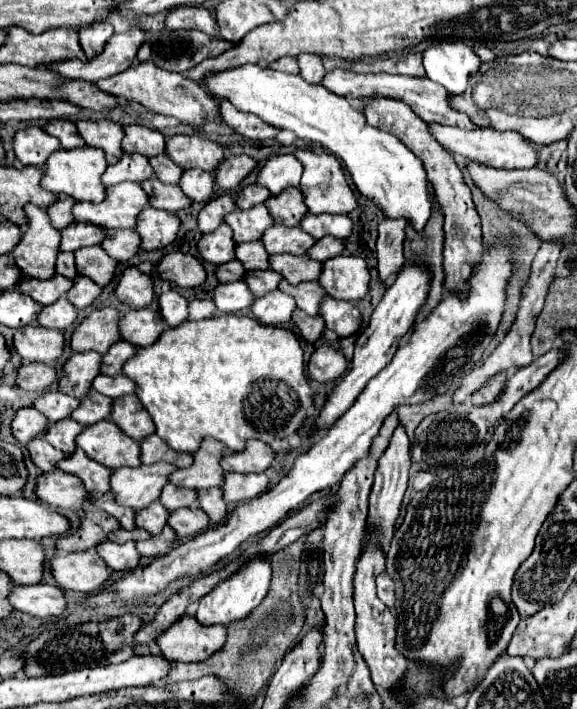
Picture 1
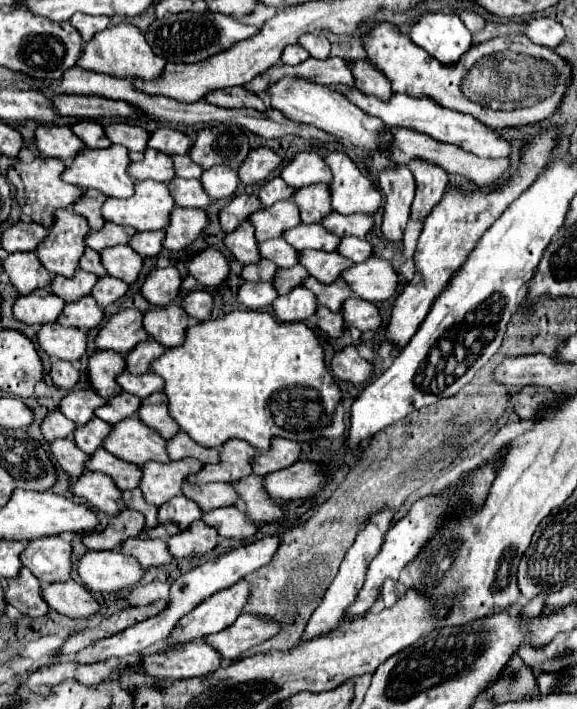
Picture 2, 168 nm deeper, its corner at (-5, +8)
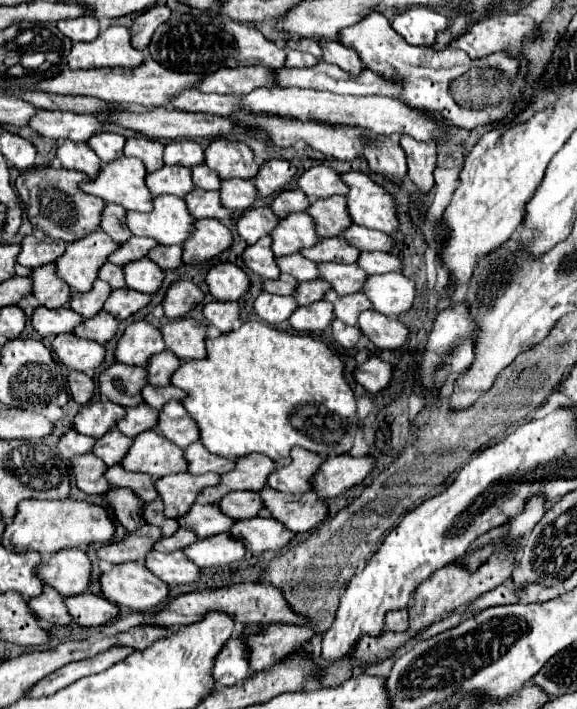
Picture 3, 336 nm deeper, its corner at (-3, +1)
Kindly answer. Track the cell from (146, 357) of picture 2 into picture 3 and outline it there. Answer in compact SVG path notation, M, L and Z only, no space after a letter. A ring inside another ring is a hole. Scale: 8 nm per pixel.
M163 350L161 354L155 354L155 358L151 358L151 362L147 364L147 368L149 368L149 384L169 386L171 384L171 374L179 366L181 366L181 360L171 350Z

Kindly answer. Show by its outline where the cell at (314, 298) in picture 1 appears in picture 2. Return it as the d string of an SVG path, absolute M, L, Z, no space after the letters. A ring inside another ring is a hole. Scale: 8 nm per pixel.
M307 277L303 281L307 289L311 289L317 295L317 303L331 309L331 311L341 311L341 305L347 297L351 297L349 285L343 279L335 279L333 283L315 283L315 279Z

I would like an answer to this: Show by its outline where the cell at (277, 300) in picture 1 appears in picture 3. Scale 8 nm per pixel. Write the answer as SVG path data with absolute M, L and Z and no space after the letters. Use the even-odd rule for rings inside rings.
M323 300L323 302L315 302L307 308L299 308L291 318L291 326L299 332L299 334L307 334L307 332L323 332L331 326L331 322L335 320L333 314L333 306L331 302Z

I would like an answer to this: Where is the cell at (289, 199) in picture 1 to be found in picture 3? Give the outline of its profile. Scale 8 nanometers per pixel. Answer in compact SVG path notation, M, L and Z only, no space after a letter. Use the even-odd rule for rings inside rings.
M345 196L315 200L307 212L313 216L315 226L317 226L317 234L321 238L339 236L353 224L349 210L347 210Z

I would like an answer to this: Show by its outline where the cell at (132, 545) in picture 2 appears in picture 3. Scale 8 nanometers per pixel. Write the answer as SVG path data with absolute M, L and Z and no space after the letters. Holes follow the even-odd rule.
M151 550L145 558L145 566L155 572L163 582L167 584L191 584L201 578L201 568L191 562L183 550L171 552L171 554L161 554L157 550Z

